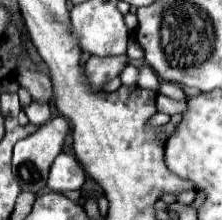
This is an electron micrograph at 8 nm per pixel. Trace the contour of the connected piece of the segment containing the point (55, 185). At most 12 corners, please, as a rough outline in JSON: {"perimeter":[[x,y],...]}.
{"perimeter":[[60,153],[50,167],[50,191],[80,189],[86,181],[76,157]]}

